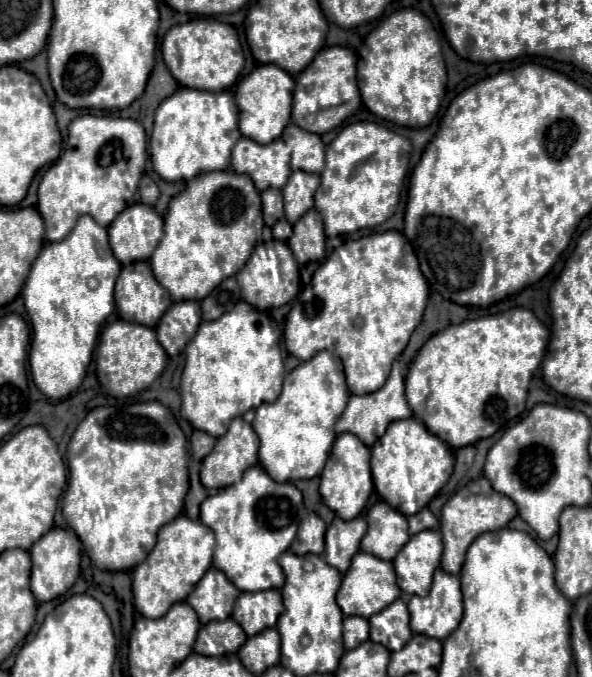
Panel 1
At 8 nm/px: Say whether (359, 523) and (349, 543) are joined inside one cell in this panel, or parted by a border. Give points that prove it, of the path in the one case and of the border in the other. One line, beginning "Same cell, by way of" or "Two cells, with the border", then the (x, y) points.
Same cell, by way of (354, 536)

